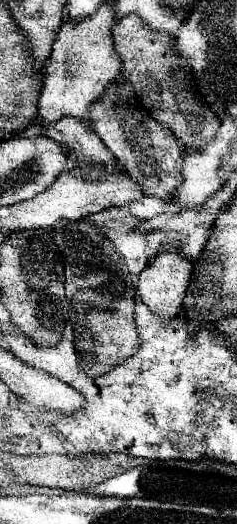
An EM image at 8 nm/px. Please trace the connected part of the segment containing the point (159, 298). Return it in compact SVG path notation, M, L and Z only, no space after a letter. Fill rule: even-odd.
M161 251L155 261L151 261L139 275L139 297L141 301L149 307L151 313L159 315L163 321L169 321L173 317L179 315L181 311L181 303L183 303L183 297L185 297L185 291L187 291L187 285L191 281L191 269L193 265L179 257L179 253L173 253L173 251Z

